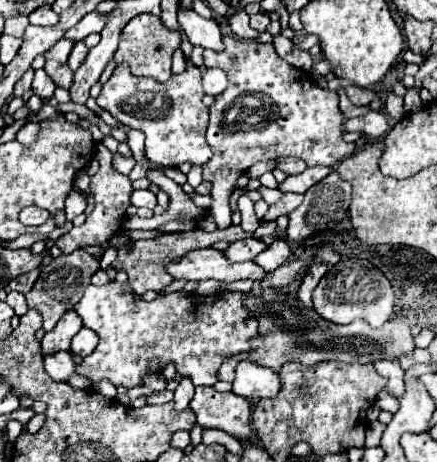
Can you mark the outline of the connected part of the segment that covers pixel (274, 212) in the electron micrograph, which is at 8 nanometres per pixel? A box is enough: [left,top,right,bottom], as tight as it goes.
[265,193,303,221]

